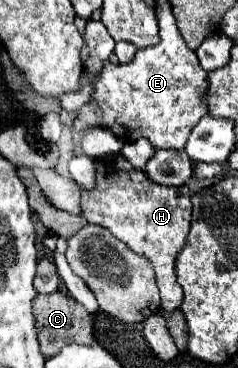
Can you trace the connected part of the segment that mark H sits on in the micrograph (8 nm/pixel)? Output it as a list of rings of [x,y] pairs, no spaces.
[[[105,155],[97,159],[97,185],[89,195],[83,191],[81,209],[83,217],[93,223],[109,229],[117,239],[127,243],[135,253],[147,257],[153,263],[157,275],[157,287],[161,291],[161,309],[173,313],[181,301],[183,291],[177,283],[177,275],[173,271],[173,261],[179,249],[185,245],[193,203],[189,197],[189,187],[157,187],[145,179],[143,171],[133,171],[121,155]]]

